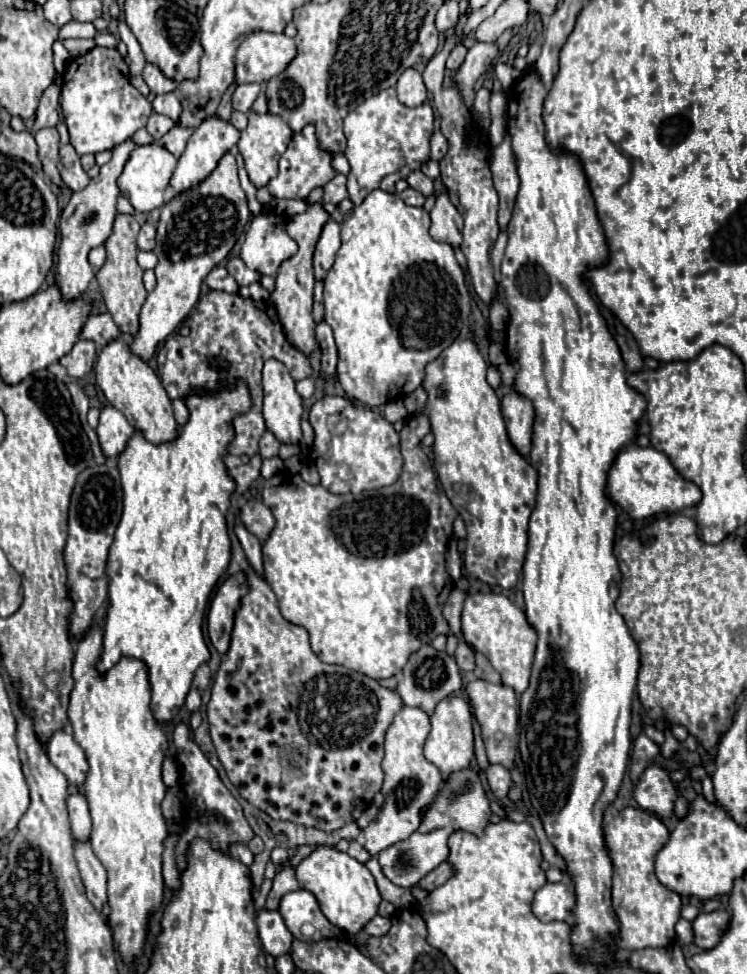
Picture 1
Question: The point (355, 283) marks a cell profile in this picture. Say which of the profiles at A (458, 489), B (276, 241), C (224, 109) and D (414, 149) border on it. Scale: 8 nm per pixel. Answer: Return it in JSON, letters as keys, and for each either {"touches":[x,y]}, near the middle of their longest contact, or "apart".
{"A":{"touches":[437,357]},"B":"apart","C":"apart","D":{"touches":[372,191]}}

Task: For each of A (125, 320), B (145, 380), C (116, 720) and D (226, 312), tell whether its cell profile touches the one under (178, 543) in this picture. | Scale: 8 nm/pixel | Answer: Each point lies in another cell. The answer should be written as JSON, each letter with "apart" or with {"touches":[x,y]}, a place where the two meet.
{"A":"apart","B":{"touches":[156,443]},"C":{"touches":[118,661]},"D":{"touches":[218,388]}}

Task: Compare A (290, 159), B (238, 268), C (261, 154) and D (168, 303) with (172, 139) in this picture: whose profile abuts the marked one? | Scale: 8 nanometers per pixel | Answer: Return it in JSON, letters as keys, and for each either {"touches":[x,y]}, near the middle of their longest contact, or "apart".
{"A":"apart","B":"apart","C":"apart","D":"apart"}

